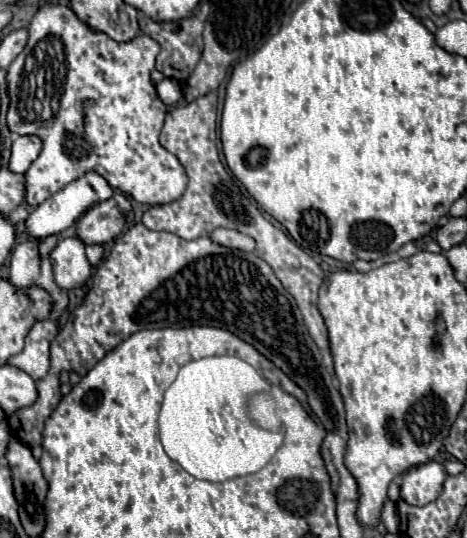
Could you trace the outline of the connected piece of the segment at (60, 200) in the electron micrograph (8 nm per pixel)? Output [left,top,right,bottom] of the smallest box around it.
[25,173,114,241]

